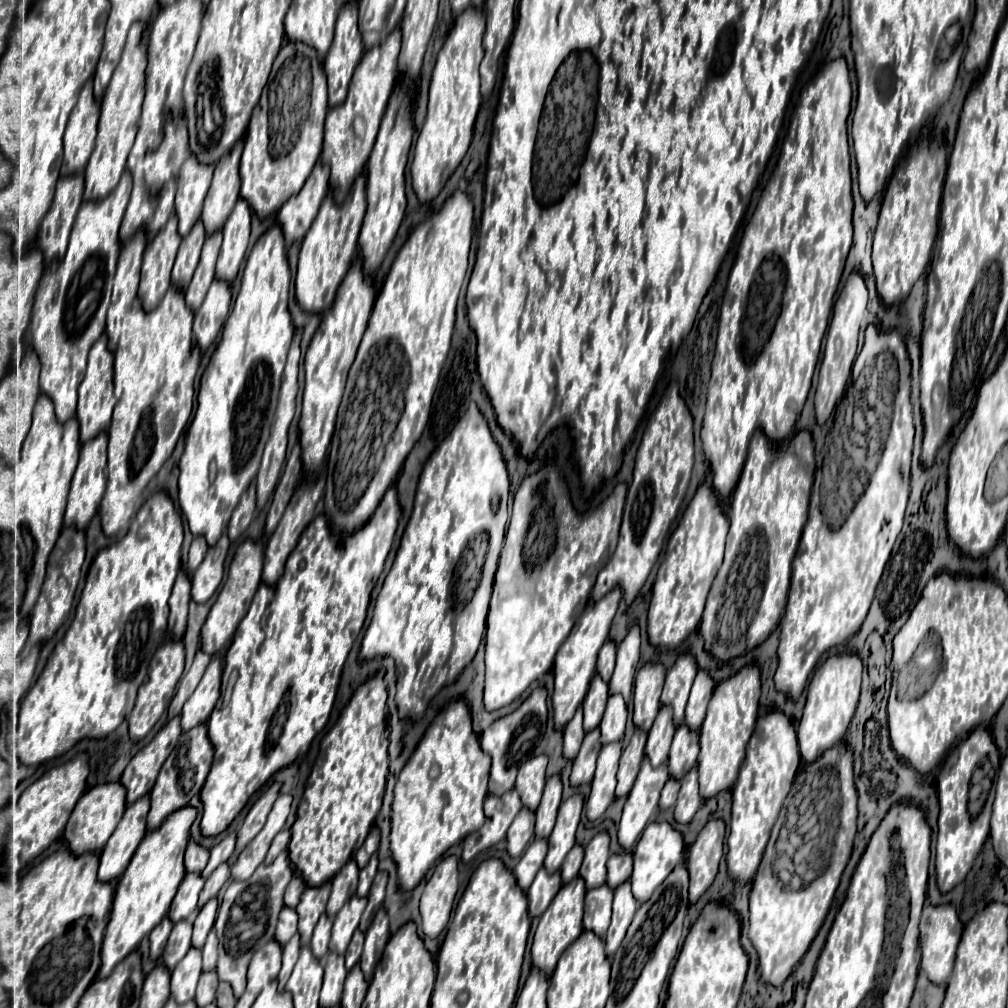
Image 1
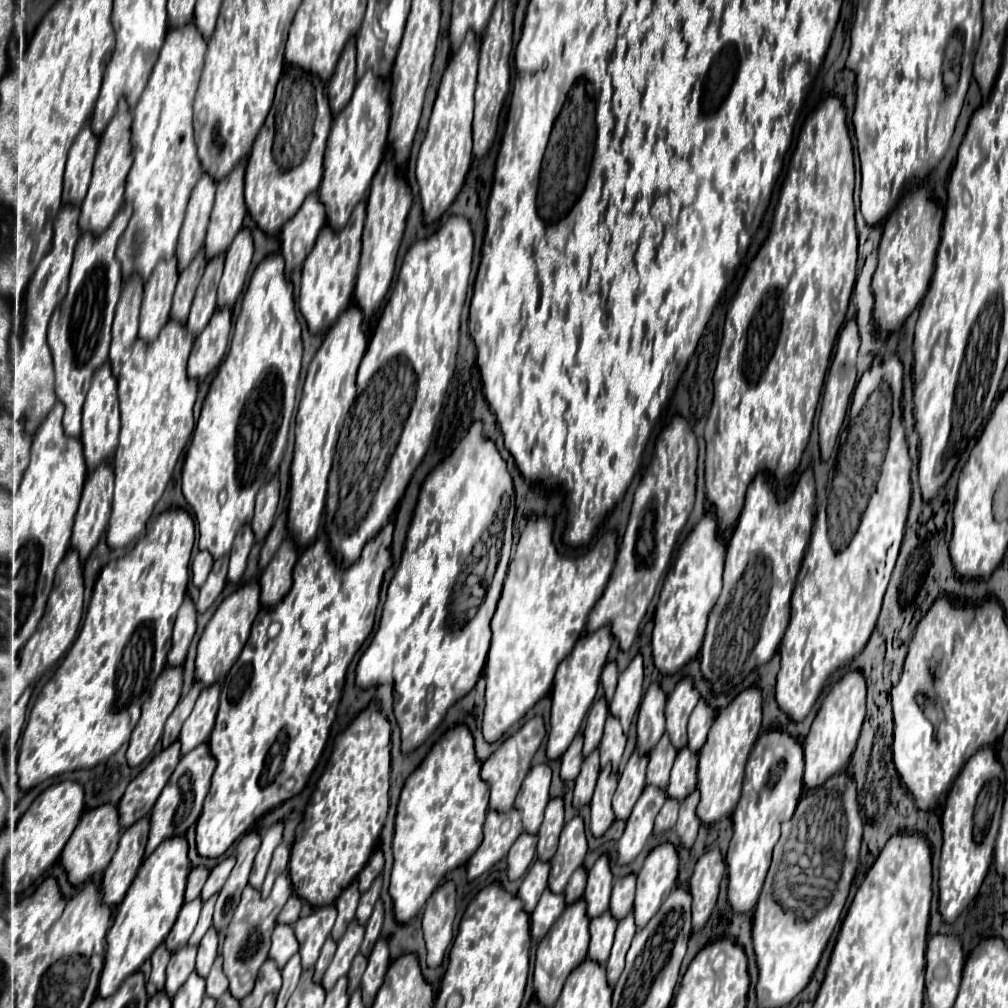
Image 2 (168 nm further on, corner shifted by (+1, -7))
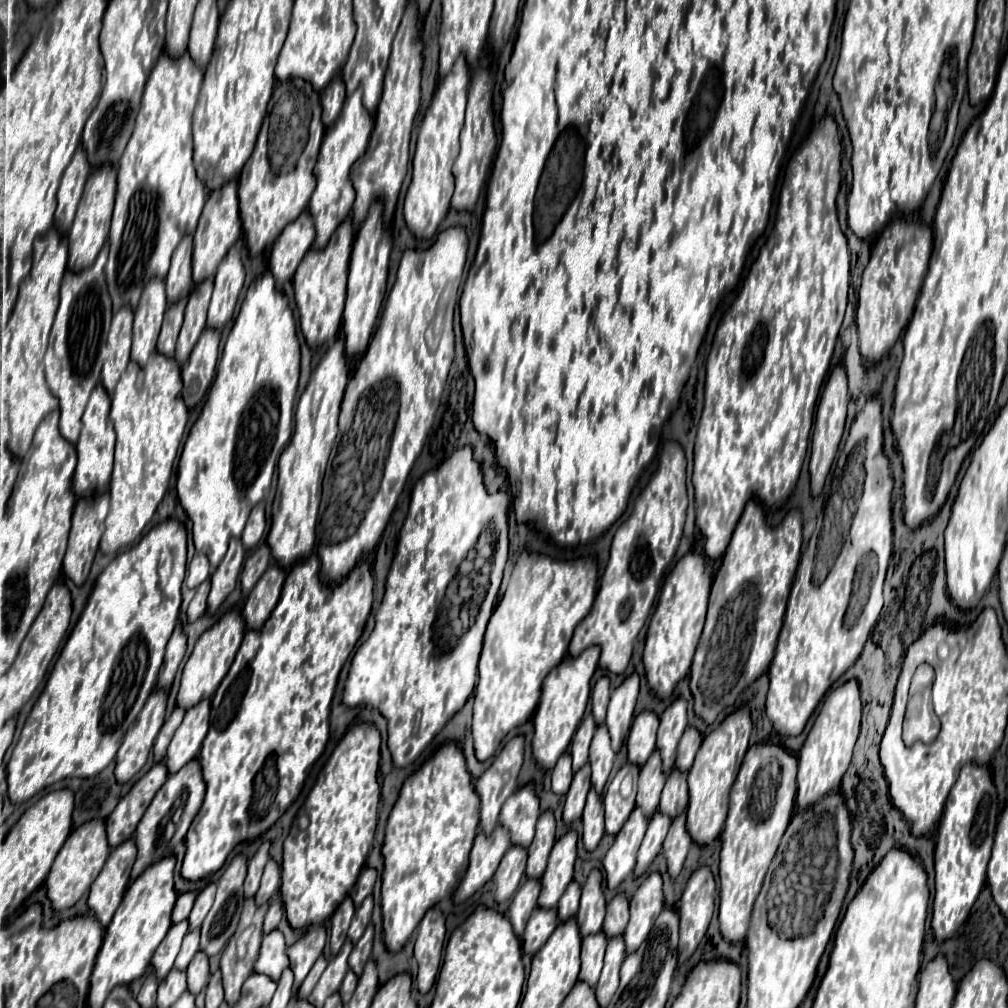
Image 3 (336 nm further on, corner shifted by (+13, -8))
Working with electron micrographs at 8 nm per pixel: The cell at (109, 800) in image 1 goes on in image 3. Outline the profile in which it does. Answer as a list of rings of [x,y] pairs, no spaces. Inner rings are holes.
[[[91,820],[71,832],[71,836],[65,840],[59,856],[55,858],[55,864],[45,882],[47,898],[51,900],[51,906],[55,912],[67,910],[79,902],[79,898],[89,890],[93,880],[99,876],[109,852],[111,852],[111,846],[107,844],[105,824],[101,820]]]

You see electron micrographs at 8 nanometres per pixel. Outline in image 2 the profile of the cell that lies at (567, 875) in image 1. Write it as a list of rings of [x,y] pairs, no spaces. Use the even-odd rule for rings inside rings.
[[[579,867],[579,871],[575,871],[575,875],[571,875],[567,887],[565,887],[565,899],[567,903],[573,903],[577,899],[583,897],[585,891],[585,883],[587,883],[587,869]]]

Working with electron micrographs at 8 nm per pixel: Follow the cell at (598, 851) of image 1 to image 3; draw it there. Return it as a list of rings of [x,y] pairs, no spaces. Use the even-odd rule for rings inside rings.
[[[593,870],[583,886],[581,906],[579,906],[579,914],[577,914],[577,924],[579,924],[581,936],[601,932],[601,926],[605,920],[605,906],[607,906],[607,902],[603,896],[603,890],[601,890],[601,872]]]

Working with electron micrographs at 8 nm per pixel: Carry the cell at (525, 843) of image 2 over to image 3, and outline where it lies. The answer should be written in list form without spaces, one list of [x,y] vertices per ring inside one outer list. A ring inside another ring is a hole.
[[[511,846],[503,856],[497,872],[495,872],[495,902],[511,900],[515,890],[519,888],[525,876],[527,850],[521,846]]]

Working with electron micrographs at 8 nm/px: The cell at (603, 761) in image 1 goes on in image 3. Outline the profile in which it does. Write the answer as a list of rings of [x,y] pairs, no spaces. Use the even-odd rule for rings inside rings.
[[[591,788],[587,796],[587,804],[583,810],[583,844],[587,852],[593,852],[603,838],[603,802],[601,796]]]

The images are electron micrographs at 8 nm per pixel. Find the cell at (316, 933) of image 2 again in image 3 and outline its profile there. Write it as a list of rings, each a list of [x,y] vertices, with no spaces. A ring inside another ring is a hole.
[[[311,926],[297,944],[287,950],[291,960],[291,970],[295,974],[295,990],[301,986],[309,970],[313,968],[315,960],[323,954],[325,948],[325,930],[321,926]]]

